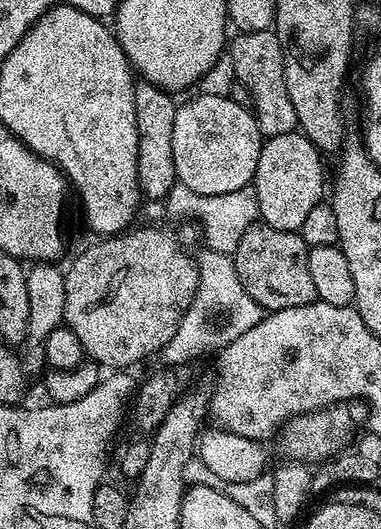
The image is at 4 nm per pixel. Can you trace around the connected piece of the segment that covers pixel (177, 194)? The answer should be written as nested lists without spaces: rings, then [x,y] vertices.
[[[176,182],[165,200],[167,211],[175,219],[195,219],[197,226],[203,230],[206,250],[216,251],[234,256],[241,237],[245,237],[245,229],[260,222],[257,193],[254,186],[248,185],[241,189],[233,189],[233,193],[213,193],[202,195],[193,193],[185,184]]]

